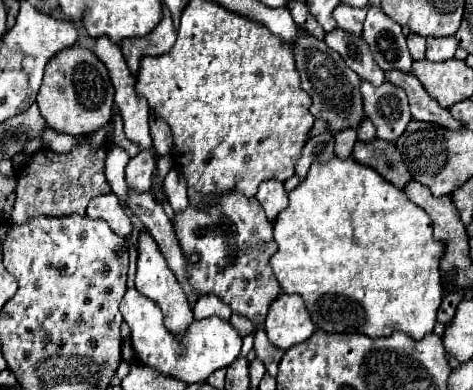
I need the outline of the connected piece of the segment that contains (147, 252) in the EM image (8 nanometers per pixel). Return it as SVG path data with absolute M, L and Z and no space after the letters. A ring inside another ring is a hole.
M142 231L138 237L138 261L136 261L136 291L140 291L144 297L152 299L164 313L164 323L166 327L174 329L174 331L184 331L192 321L192 307L190 301L186 297L186 293L182 291L178 279L174 277L174 273L170 271L162 251L158 249L158 243L154 243L154 237L148 231Z

